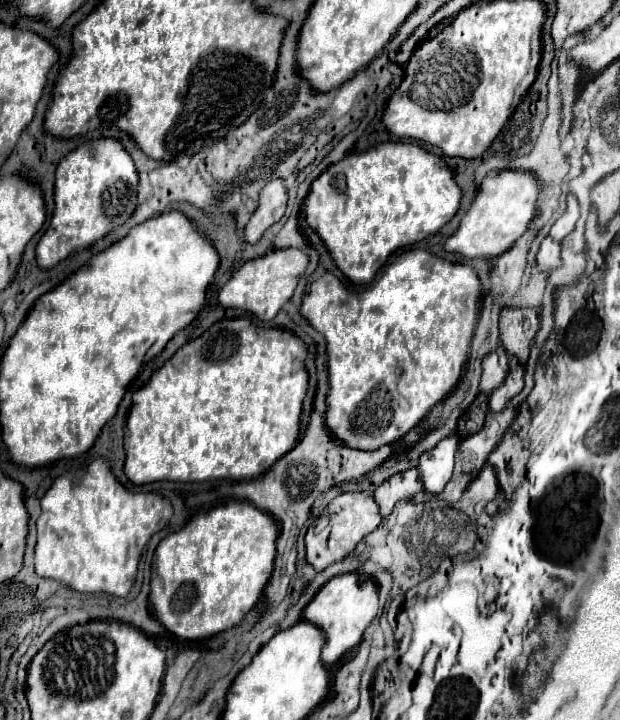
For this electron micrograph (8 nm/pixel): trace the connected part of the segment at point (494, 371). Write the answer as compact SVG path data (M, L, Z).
M497 344L497 348L493 348L483 358L483 376L479 390L491 394L491 390L497 388L497 384L501 384L501 380L505 378L505 372L507 372L507 352L501 344Z

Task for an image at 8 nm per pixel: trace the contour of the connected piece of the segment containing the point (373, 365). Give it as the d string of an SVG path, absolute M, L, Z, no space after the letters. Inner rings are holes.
M409 250L399 254L381 274L379 280L375 280L371 286L367 288L359 288L359 290L351 290L347 286L343 286L333 274L325 274L323 278L315 280L309 290L303 294L303 302L301 302L301 314L309 320L309 324L323 334L323 338L327 340L327 372L329 372L329 392L327 392L327 412L325 412L325 426L331 432L331 436L335 436L339 442L343 442L349 448L357 448L357 450L377 450L383 444L393 444L397 440L401 440L409 430L413 430L425 416L427 412L439 404L449 392L451 388L457 384L461 370L465 366L469 348L471 348L471 338L477 326L477 312L479 312L479 300L481 300L481 284L475 272L471 272L469 266L465 264L453 264L447 262L435 254L429 254L425 250Z

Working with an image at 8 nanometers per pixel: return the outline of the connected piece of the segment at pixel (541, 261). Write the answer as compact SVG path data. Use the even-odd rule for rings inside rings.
M547 236L543 242L541 242L541 248L537 252L537 266L549 274L553 268L557 268L559 262L559 242L555 242L551 236Z

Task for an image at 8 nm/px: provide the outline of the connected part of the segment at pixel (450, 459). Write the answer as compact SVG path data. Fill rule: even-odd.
M459 434L445 436L435 448L427 450L419 458L419 474L425 484L425 492L439 494L449 482L455 466L455 452L459 448Z

